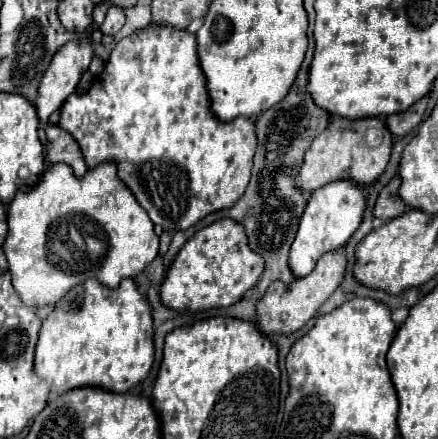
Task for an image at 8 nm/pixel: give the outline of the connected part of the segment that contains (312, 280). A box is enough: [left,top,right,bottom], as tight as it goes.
[258,250,348,336]

